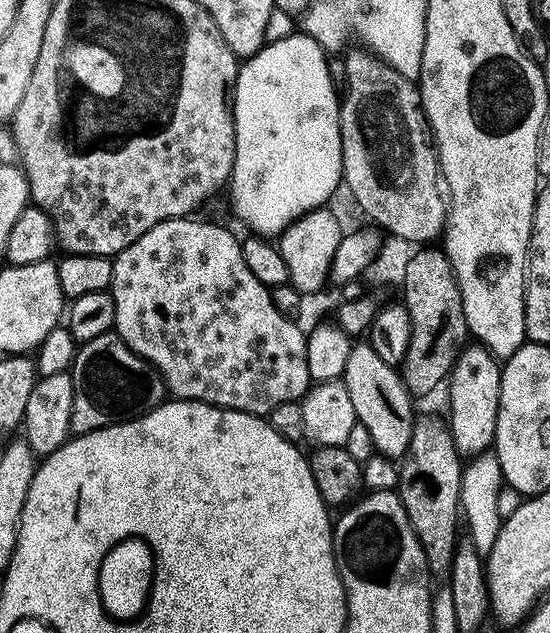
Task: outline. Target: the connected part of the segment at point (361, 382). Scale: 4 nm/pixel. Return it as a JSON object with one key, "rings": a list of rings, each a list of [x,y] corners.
{"rings":[[[358,339],[351,344],[350,353],[344,357],[344,368],[340,377],[346,382],[348,395],[352,398],[355,422],[368,427],[369,433],[372,434],[375,454],[391,459],[405,457],[412,443],[416,401],[406,390],[401,372],[395,366],[384,363],[384,359],[376,355],[369,340]]]}

